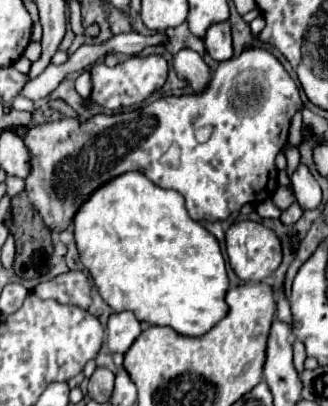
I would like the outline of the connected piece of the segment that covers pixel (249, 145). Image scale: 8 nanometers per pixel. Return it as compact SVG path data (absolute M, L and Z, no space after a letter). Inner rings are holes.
M248 47L238 57L222 61L214 71L206 91L200 95L164 97L144 109L122 115L94 115L88 121L60 119L42 127L30 127L24 135L24 143L32 153L32 173L26 179L26 191L42 215L46 227L58 233L70 225L80 203L86 201L94 189L126 171L140 171L154 185L182 193L186 199L186 209L194 221L226 219L244 203L260 203L272 197L278 187L278 169L274 159L288 141L292 115L302 107L304 105L298 87L282 63L264 47ZM198 129L210 131L208 139L198 137ZM172 143L180 147L178 167L166 167L160 163L160 157Z

